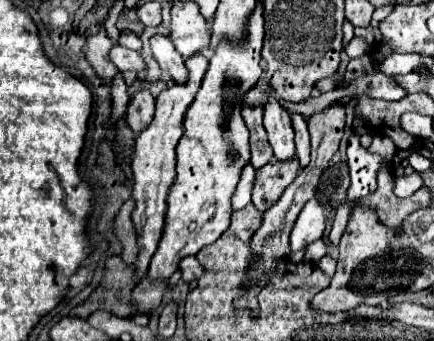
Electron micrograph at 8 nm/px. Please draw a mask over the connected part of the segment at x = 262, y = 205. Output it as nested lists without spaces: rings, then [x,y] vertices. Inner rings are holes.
[[[271,160],[261,170],[257,170],[257,182],[253,188],[253,204],[257,210],[265,212],[271,208],[283,194],[283,190],[295,180],[299,170],[297,160],[279,162]]]

